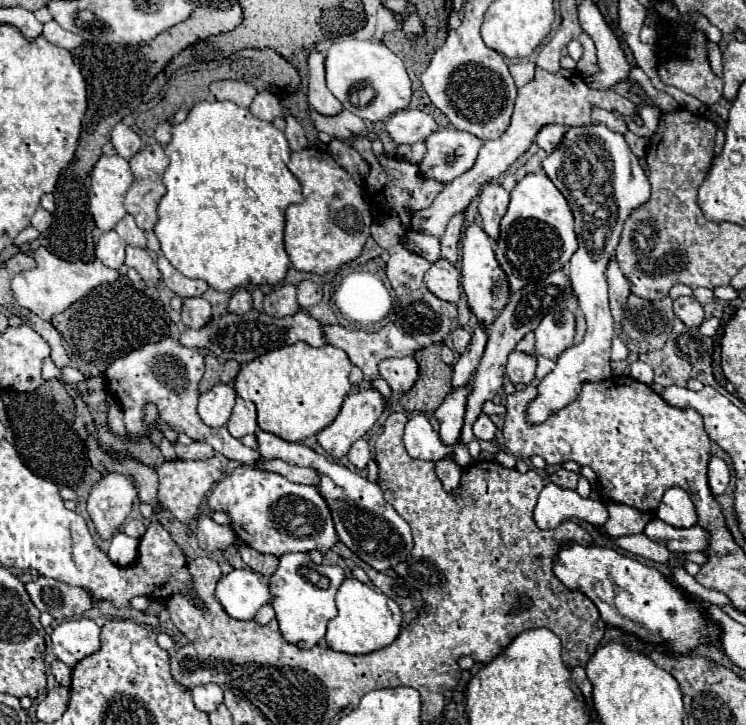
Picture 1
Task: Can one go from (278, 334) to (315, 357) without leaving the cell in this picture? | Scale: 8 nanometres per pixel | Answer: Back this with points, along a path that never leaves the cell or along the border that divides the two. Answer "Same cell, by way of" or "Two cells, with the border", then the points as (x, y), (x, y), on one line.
Two cells, with the border (250, 362), (268, 353), (268, 351), (283, 348), (283, 346), (292, 346), (300, 341), (314, 347), (323, 347), (328, 343)

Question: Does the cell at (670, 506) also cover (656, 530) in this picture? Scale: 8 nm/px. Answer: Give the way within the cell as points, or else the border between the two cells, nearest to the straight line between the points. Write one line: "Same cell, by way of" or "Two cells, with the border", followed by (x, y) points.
Two cells, with the border (655, 518), (660, 518), (663, 522), (666, 522), (671, 526), (675, 526), (675, 528), (678, 529), (689, 529), (693, 526), (698, 525)

